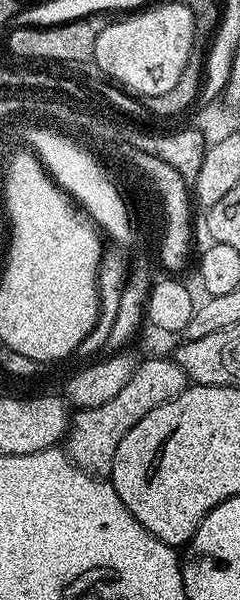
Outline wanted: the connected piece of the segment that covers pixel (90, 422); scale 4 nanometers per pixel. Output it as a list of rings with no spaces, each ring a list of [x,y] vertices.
[[[172,357],[149,358],[138,361],[137,371],[119,388],[119,396],[112,400],[107,400],[107,404],[99,404],[99,408],[90,410],[77,410],[72,415],[67,437],[63,446],[67,451],[70,461],[85,473],[94,476],[109,476],[113,473],[115,464],[115,452],[119,452],[119,440],[147,416],[156,406],[161,406],[164,402],[175,400],[190,385],[190,380],[179,368],[179,364],[174,362]]]

